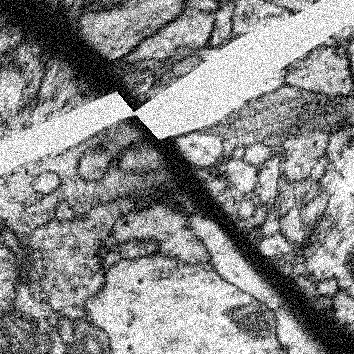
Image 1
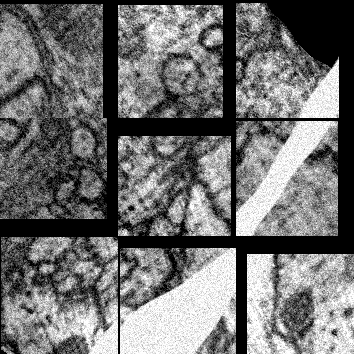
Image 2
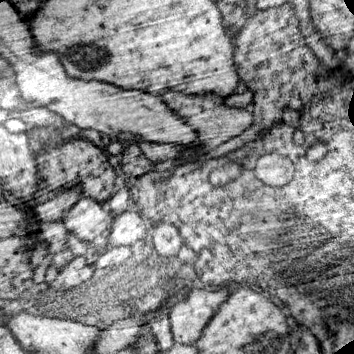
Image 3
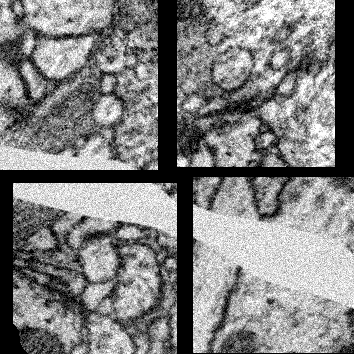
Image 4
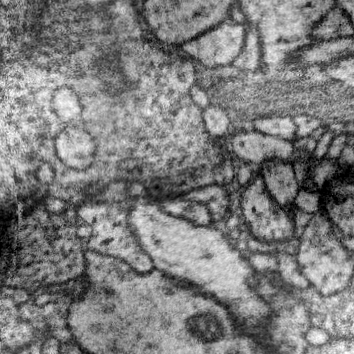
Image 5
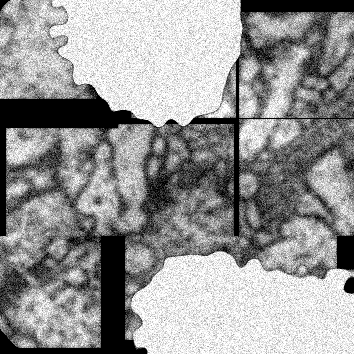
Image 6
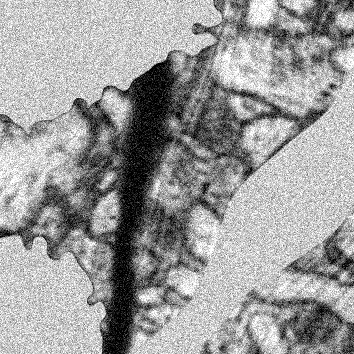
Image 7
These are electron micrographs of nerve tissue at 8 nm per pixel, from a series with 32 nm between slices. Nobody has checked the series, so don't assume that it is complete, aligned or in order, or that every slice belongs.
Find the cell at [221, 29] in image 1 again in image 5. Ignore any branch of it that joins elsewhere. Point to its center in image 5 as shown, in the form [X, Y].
[250, 59]

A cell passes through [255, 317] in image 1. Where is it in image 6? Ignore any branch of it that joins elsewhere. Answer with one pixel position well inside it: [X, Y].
[45, 51]

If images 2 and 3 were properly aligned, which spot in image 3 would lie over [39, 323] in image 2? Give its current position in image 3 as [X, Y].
[1, 267]

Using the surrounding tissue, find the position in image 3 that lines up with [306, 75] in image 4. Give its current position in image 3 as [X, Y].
[299, 103]

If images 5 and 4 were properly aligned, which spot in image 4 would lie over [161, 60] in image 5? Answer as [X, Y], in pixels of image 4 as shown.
[118, 35]

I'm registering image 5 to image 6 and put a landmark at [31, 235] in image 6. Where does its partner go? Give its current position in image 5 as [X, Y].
[42, 258]

